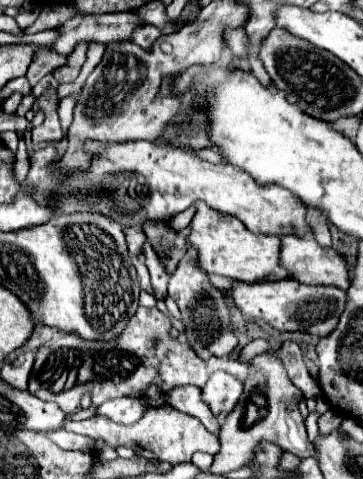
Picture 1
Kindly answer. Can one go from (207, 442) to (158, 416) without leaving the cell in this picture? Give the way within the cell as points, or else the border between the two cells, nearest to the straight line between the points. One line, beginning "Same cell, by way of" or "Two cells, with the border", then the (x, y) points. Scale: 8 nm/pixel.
Same cell, by way of (187, 429)

